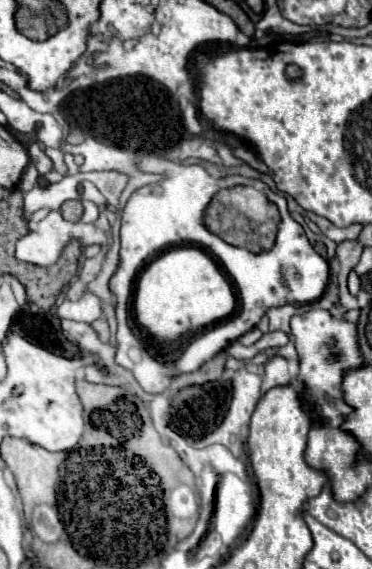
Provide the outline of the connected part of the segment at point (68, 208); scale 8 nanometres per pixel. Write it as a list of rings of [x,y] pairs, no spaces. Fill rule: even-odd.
[[[66,201],[66,203],[60,207],[62,217],[64,217],[66,221],[72,221],[72,223],[80,221],[82,211],[84,211],[84,207],[82,207],[82,203],[80,203],[80,201]]]

